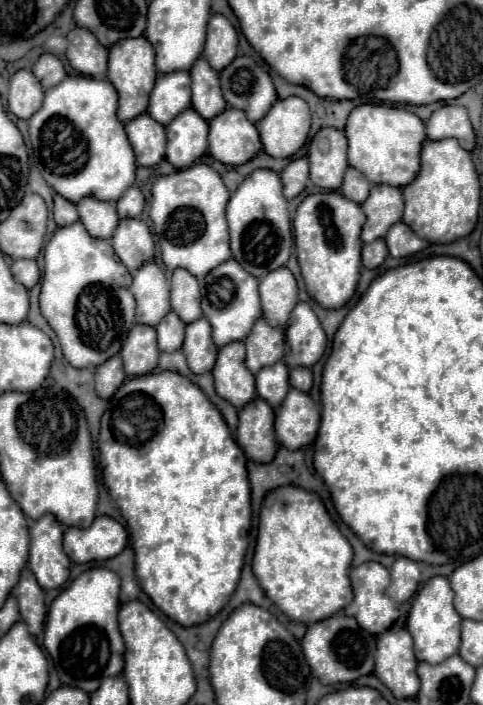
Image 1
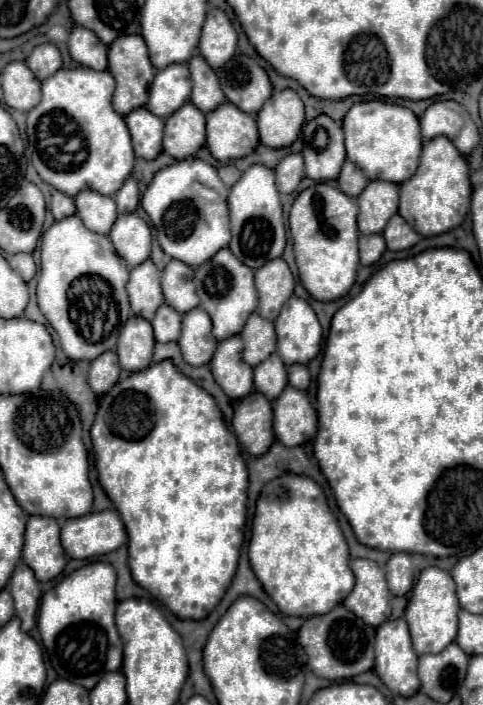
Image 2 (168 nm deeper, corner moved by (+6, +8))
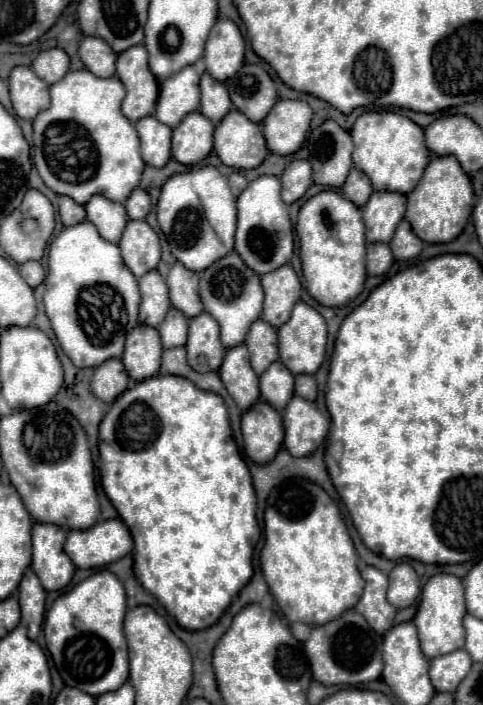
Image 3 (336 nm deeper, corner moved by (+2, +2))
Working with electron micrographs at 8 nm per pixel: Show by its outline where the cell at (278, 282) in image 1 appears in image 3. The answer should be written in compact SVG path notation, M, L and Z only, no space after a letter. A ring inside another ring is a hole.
M281 265L273 273L261 275L261 285L265 289L261 319L277 329L289 319L293 305L299 301L301 281L291 265Z

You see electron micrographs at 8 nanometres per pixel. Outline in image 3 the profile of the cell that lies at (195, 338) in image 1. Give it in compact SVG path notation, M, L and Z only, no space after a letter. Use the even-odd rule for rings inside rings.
M199 313L189 321L189 339L187 339L187 361L199 371L217 371L221 367L225 347L219 341L219 325L209 317L209 313Z

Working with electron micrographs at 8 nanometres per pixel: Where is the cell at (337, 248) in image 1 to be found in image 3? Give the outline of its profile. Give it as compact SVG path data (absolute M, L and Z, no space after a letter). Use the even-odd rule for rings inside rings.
M321 191L299 211L297 235L307 291L325 307L341 307L355 299L365 285L365 225L361 209L335 191Z

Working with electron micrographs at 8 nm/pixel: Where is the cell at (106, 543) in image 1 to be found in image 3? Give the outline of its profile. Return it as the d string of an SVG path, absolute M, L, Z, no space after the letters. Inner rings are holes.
M117 517L97 523L87 531L71 531L65 553L79 569L93 569L123 559L133 551L133 539L127 525Z

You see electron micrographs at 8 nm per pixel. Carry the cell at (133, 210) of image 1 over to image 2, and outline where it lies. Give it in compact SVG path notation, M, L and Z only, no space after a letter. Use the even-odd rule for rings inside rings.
M129 177L129 179L123 183L121 191L117 191L117 195L113 195L113 199L115 199L115 203L117 203L117 211L119 211L119 213L125 213L125 211L133 213L133 211L137 209L137 205L139 205L139 189L137 189L135 179Z

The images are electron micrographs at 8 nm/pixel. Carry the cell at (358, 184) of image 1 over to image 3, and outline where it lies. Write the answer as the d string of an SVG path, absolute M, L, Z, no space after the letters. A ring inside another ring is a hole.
M351 169L343 185L343 197L353 201L357 207L363 207L369 201L371 193L373 193L373 187L369 177L365 177L365 173L361 173L359 169Z

